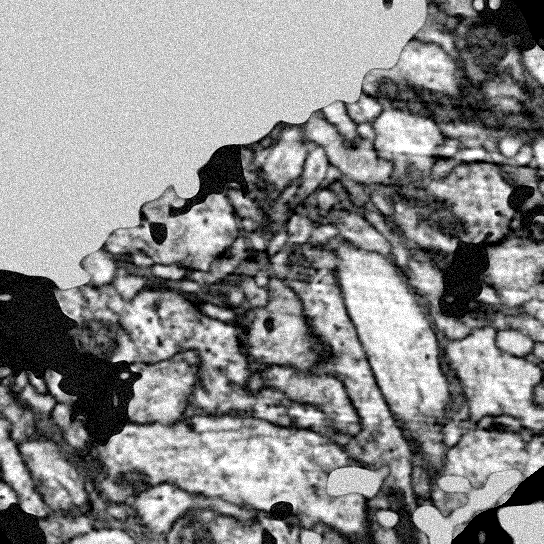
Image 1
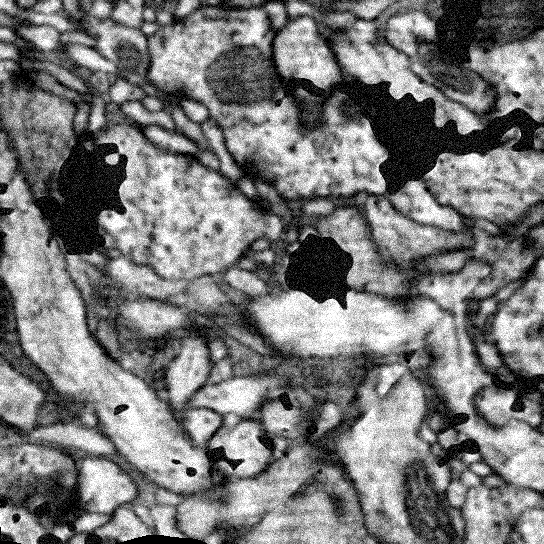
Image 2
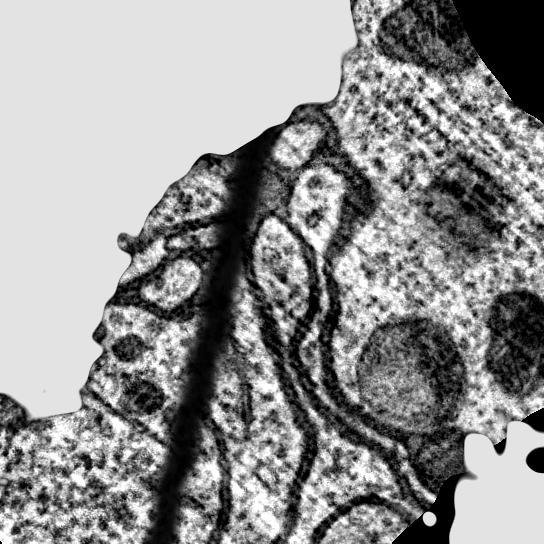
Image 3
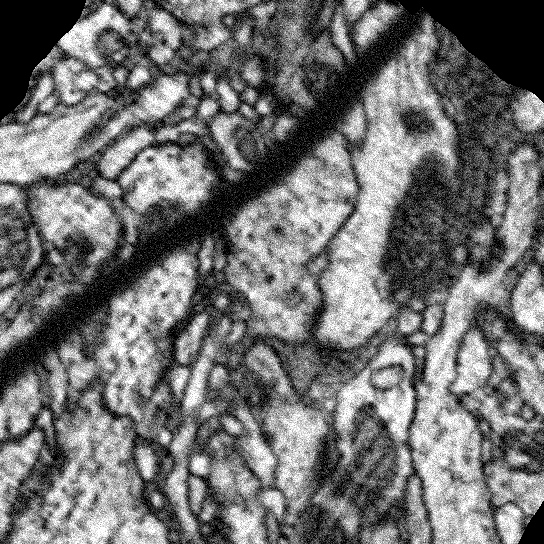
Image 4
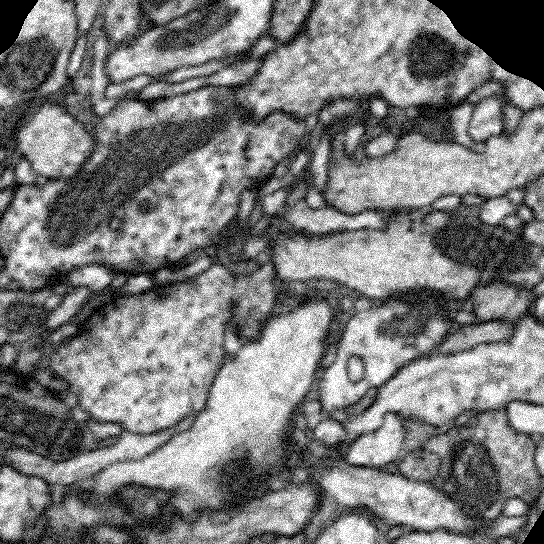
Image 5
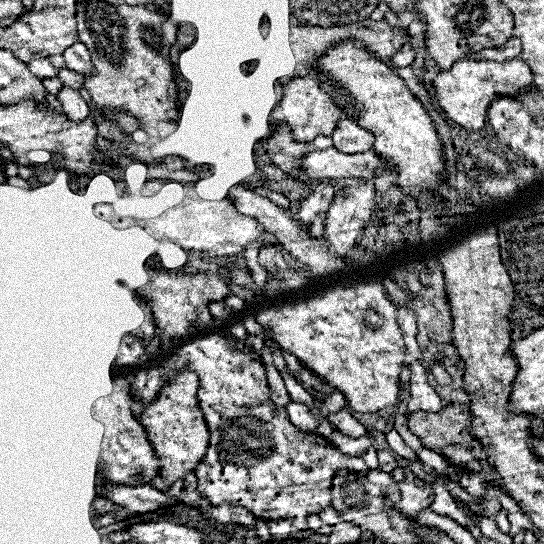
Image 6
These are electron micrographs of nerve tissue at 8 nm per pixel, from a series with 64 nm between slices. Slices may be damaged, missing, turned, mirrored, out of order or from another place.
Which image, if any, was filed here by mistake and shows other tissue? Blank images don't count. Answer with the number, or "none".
3

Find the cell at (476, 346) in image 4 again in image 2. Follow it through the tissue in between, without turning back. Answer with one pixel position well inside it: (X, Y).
(242, 451)

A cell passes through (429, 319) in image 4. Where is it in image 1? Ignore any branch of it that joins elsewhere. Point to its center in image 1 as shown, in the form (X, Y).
(362, 107)

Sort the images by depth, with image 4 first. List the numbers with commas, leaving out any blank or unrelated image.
4, 5, 2, 6, 1

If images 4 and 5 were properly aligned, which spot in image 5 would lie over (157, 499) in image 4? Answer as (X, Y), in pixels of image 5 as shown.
(377, 109)

